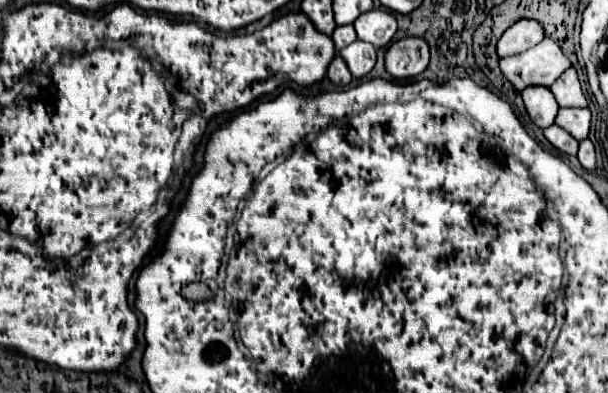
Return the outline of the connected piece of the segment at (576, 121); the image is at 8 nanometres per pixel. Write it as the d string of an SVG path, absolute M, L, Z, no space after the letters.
M576 107L558 109L554 123L566 129L578 141L582 141L588 137L588 131L590 131L590 109L576 109Z

